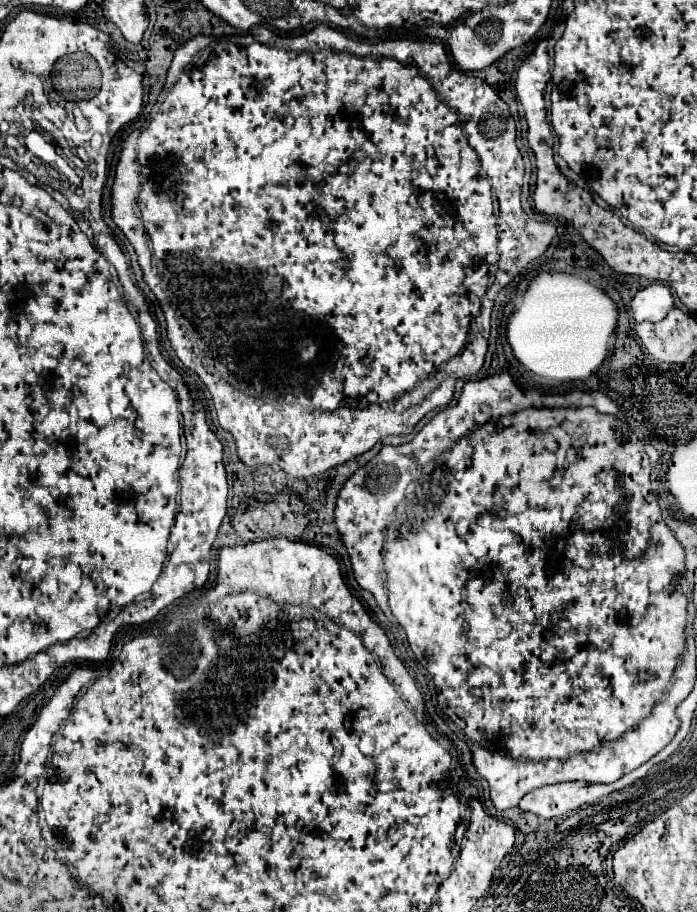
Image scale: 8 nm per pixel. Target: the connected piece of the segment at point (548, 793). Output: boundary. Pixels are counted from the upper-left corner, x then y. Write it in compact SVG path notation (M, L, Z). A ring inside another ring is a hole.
M565 782L541 786L519 804L521 810L533 812L539 818L557 818L583 804L593 804L599 800L599 784L589 782Z

